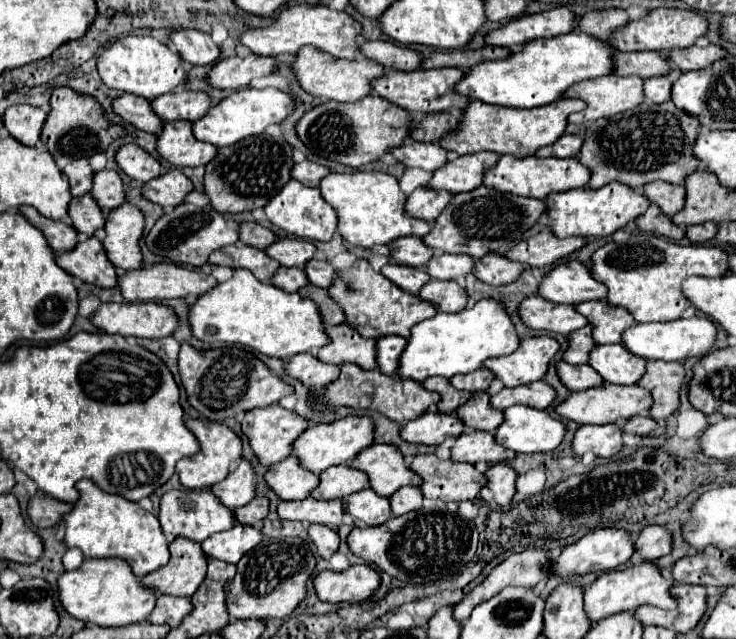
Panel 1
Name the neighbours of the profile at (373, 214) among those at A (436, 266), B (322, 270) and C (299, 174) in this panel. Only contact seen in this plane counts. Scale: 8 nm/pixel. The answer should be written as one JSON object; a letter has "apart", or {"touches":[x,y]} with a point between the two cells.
{"A":"apart","B":"apart","C":{"touches":[322,178]}}

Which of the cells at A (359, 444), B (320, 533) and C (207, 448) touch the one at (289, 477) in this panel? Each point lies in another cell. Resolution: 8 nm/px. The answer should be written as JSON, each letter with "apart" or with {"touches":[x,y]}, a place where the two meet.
{"A":{"touches":[302,467]},"B":"apart","C":"apart"}

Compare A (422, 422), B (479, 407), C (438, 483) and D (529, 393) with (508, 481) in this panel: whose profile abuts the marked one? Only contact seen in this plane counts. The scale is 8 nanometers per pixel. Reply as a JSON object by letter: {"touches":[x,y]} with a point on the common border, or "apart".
{"A":"apart","B":"apart","C":{"touches":[482,485]},"D":"apart"}

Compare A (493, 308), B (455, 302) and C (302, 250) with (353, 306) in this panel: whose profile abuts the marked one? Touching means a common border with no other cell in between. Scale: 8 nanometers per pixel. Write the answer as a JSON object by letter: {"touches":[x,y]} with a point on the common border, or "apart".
{"A":{"touches":[420,322]},"B":{"touches":[428,302]},"C":"apart"}

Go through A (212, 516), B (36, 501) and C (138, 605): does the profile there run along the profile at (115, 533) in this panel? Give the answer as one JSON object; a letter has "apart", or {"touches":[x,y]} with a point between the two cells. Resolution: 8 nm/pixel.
{"A":{"touches":[161,528]},"B":{"touches":[68,512]},"C":{"touches":[117,559]}}

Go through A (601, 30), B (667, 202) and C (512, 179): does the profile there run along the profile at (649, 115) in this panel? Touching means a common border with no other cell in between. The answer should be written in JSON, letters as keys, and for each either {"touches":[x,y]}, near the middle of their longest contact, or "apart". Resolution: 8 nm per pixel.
{"A":"apart","B":{"touches":[661,180]},"C":{"touches":[586,168]}}

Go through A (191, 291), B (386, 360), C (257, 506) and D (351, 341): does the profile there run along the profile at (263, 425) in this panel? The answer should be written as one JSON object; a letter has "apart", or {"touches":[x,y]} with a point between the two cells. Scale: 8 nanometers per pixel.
{"A":"apart","B":"apart","C":"apart","D":"apart"}

